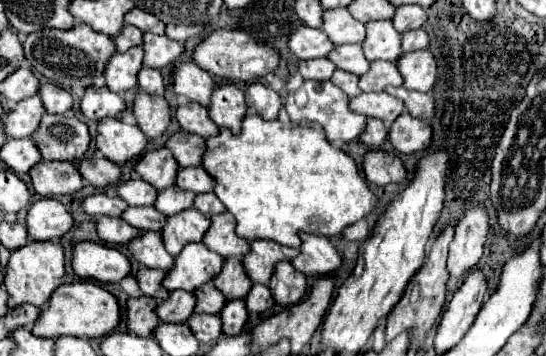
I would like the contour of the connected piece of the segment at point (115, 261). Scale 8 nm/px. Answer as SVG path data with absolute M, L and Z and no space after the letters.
M80 241L72 249L72 269L80 279L118 283L130 273L130 261L114 247Z

